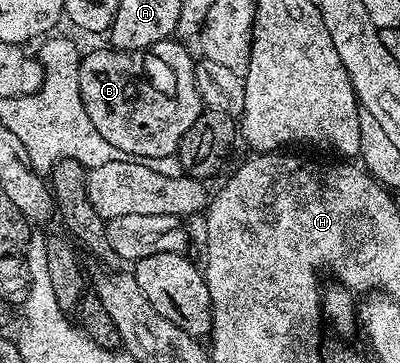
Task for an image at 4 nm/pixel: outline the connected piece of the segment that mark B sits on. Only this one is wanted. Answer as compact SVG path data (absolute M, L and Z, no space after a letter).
M166 39L155 43L152 49L122 51L112 47L86 52L79 67L79 91L87 116L95 123L111 147L119 147L129 159L153 159L176 154L183 135L191 131L195 119L203 111L201 96L195 87L195 57L192 57L180 40Z

